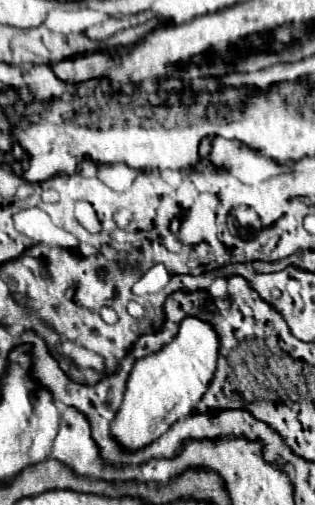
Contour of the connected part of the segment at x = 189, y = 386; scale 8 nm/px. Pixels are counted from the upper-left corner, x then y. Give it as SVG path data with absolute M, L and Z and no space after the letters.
M194 315L184 317L176 337L166 347L134 363L124 401L112 421L112 435L124 447L140 449L160 437L174 421L188 417L214 379L220 347L220 335L212 323Z

